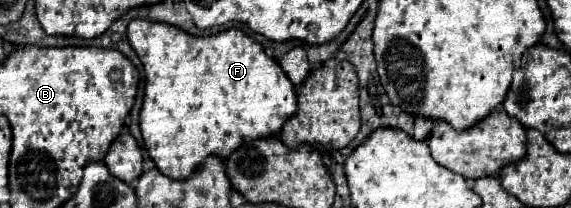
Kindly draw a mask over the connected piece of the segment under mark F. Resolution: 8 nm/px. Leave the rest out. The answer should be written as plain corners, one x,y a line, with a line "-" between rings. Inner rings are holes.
137,18
137,20
131,20
131,24
127,26
127,38
129,38
129,44
133,46
133,50
137,52
137,56
143,62
143,68
145,68
145,96
143,96
143,108
141,108
141,114
139,114
139,126
141,126
143,142
145,142
145,148
147,148
151,160
155,162
155,166
165,176
171,176
171,178
187,178
191,172
195,172
195,168
209,154
215,154
219,158
227,158
235,148
239,148
239,144
243,144
247,140
255,140
255,138
263,138
263,136
275,136
279,132
279,128
283,126
283,122
289,116
295,114
297,96
295,96
293,82
287,78
287,74
283,72
281,66
273,58
269,58
265,54
265,50
261,48
259,42
255,42
253,38
249,38
247,34
243,34
237,28
229,28
229,30
223,30
219,34
213,34
213,36
191,36
191,34
183,32
181,28
171,26
171,24
151,22
151,20

